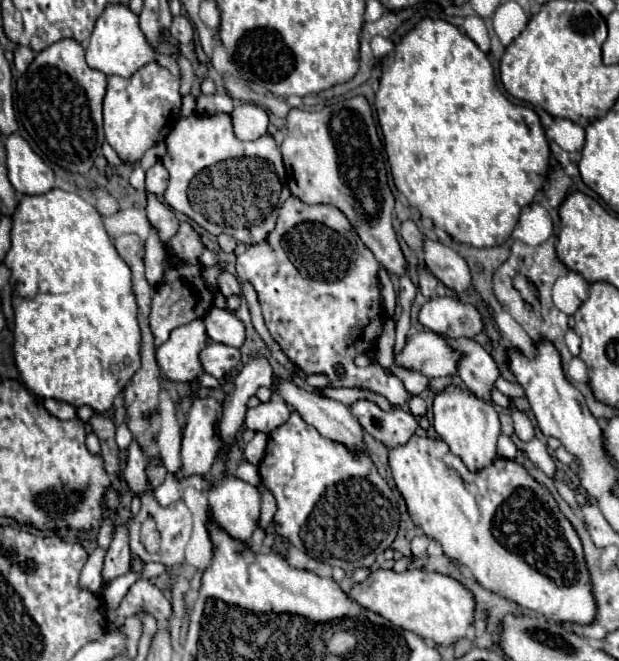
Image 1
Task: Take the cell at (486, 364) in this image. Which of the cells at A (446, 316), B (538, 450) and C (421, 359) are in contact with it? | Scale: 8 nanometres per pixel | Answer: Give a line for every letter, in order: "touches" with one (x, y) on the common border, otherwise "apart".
A: touches (458, 338)
B: apart
C: touches (456, 349)

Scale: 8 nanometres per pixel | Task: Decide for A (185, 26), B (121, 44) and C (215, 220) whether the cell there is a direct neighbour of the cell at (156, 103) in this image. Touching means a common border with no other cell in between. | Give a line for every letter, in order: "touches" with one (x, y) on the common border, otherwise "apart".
A: apart
B: touches (133, 73)
C: touches (171, 129)

